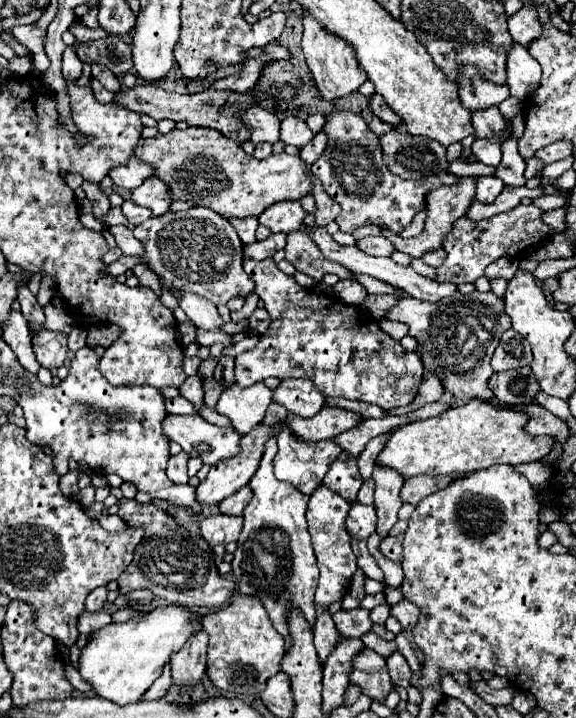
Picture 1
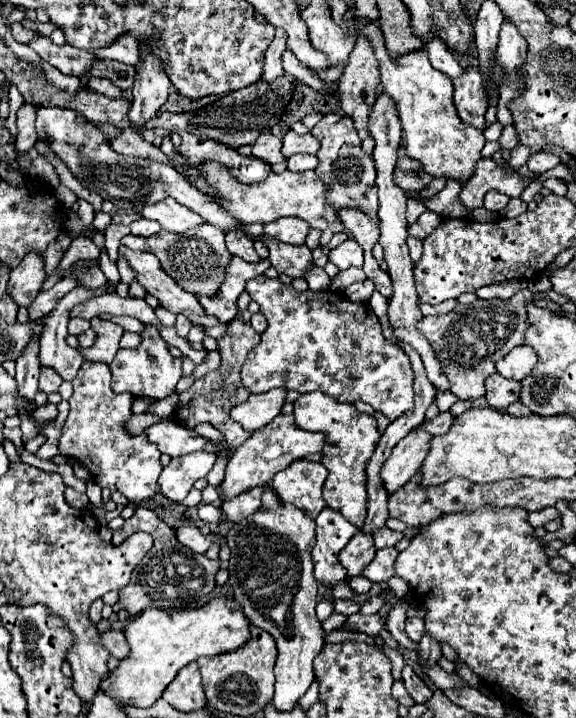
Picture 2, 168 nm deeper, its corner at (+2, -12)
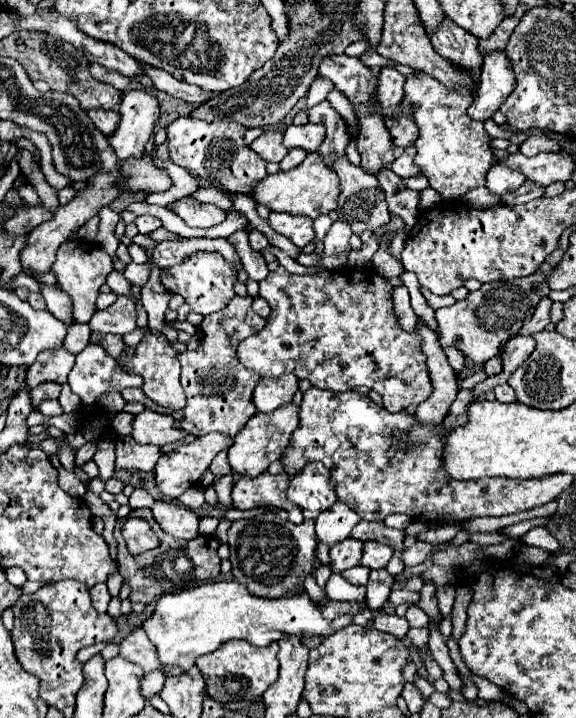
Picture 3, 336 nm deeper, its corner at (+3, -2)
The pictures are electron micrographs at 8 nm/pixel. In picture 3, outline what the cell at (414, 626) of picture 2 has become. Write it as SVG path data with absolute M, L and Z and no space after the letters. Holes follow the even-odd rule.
M410 606L406 612L406 620L412 628L426 628L428 626L428 616L418 608L418 606Z

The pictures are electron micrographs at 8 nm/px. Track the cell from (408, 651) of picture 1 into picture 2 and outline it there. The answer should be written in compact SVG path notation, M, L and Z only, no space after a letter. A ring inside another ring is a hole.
M405 666L403 668L403 682L405 682L405 688L407 688L407 692L411 694L411 698L415 700L415 702L427 702L431 696L433 696L433 692L425 686L425 682L413 672L413 668L411 666Z

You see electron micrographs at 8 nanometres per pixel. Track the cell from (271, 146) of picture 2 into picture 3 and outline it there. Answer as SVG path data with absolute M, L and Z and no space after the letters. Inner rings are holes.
M278 130L262 132L262 136L258 136L250 148L256 150L266 162L280 162L288 154L288 148L282 144L282 132Z

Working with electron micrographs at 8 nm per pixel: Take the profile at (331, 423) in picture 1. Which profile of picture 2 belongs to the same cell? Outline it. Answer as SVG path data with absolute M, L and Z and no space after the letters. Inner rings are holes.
M279 414L277 420L269 422L265 428L259 428L239 448L235 448L235 452L231 454L231 458L227 462L225 480L219 490L225 498L233 498L255 486L265 486L273 480L273 476L279 470L285 470L291 462L295 462L307 454L321 452L323 444L325 444L325 434L297 428L291 414Z

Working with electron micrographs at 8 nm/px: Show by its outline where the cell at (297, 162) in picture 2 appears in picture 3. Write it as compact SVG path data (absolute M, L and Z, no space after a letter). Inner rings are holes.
M292 148L286 156L284 156L284 160L280 162L280 168L282 170L290 170L290 168L296 168L298 164L302 164L302 160L308 156L308 152L306 150L302 150L302 148Z

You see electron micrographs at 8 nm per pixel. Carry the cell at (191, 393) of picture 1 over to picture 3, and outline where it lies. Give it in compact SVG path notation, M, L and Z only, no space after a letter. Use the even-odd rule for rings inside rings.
M220 452L212 464L210 464L210 470L214 472L214 476L222 476L222 474L230 474L230 466L228 466L228 460L226 460L226 452Z

